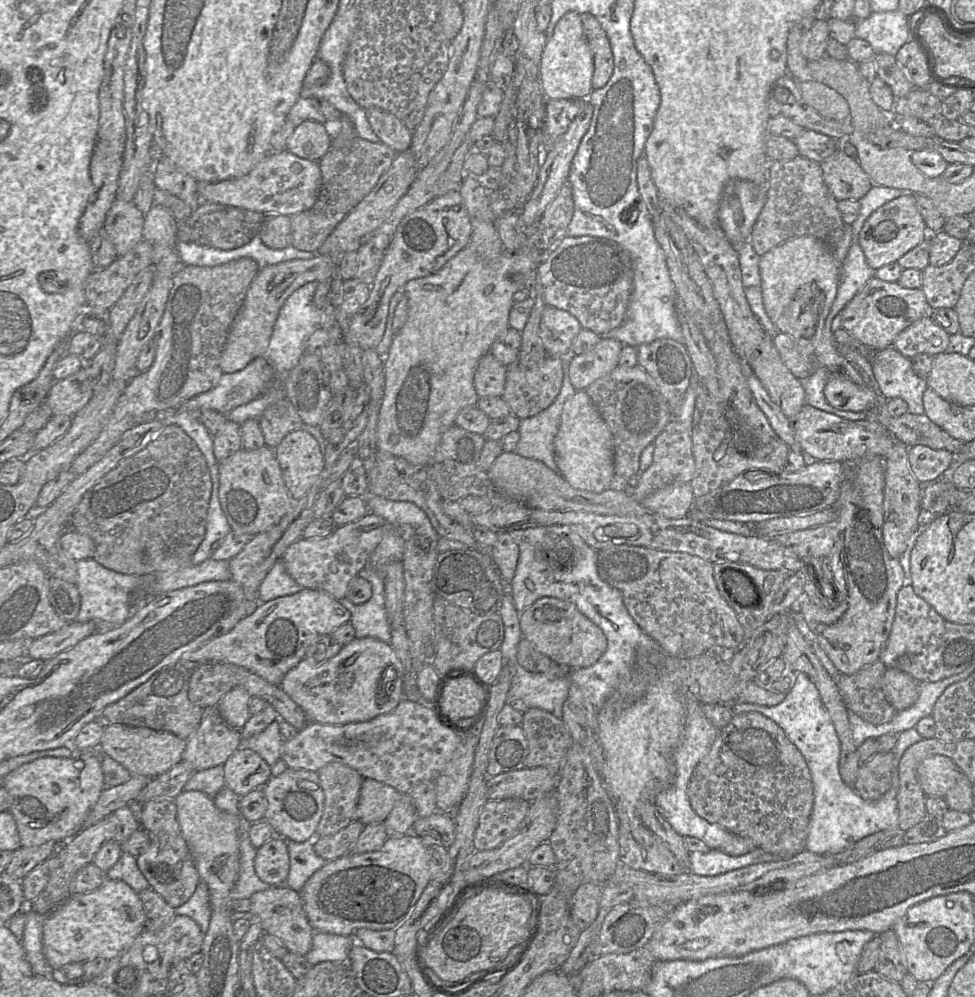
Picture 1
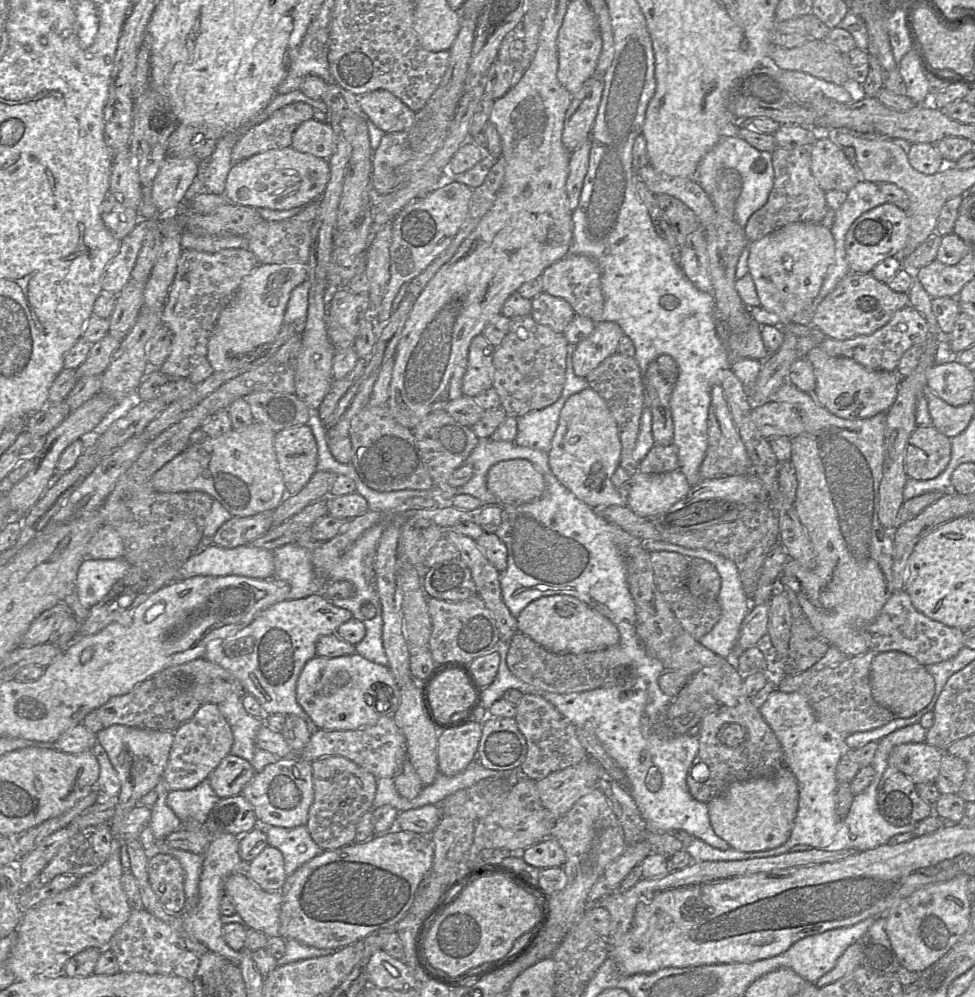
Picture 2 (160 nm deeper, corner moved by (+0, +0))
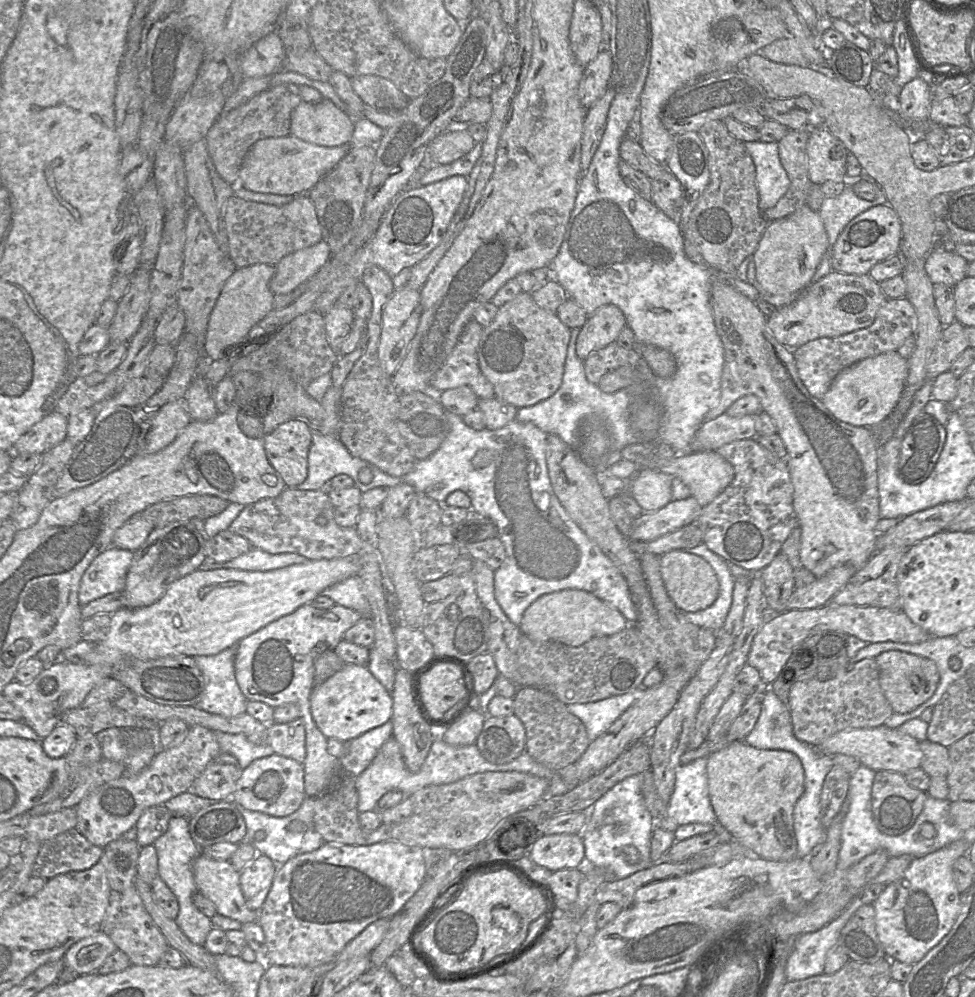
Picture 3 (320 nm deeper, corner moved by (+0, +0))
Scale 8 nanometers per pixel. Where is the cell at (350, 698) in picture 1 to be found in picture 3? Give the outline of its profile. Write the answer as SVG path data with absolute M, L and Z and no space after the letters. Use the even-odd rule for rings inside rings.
M345 664L323 683L313 687L310 710L326 738L348 741L391 720L393 698L367 666Z

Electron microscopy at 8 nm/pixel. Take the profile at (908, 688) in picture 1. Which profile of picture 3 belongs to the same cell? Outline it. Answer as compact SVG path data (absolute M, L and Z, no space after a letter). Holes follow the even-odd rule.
M891 650L881 653L875 658L879 669L879 682L883 694L894 713L904 714L932 697L936 691L940 675L934 661L903 651Z

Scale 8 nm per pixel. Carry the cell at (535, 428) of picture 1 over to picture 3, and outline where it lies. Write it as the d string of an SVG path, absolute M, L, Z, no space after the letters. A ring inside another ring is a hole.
M580 328L571 329L570 341L568 344L567 355L564 366L562 383L559 389L549 398L538 402L535 405L517 408L516 420L523 423L532 423L546 434L555 434L572 448L578 450L581 445L581 423L589 415L599 416L605 423L609 433L610 447L608 452L601 458L595 467L597 479L600 484L600 477L610 475L608 468L613 462L621 458L620 454L612 452L612 444L615 439L620 437L620 416L629 416L631 406L631 396L624 390L615 393L605 393L598 385L589 382L585 375L583 360L576 353L576 340ZM568 394L571 396L570 402L564 402L562 396Z

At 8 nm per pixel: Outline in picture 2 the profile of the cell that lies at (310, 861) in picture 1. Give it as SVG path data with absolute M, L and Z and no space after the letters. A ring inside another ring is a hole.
M257 820L257 826L266 834L268 845L281 851L286 877L323 852L313 841L305 825L284 828L261 824Z

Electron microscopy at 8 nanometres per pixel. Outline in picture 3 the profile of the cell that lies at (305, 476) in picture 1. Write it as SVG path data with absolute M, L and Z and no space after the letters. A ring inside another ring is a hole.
M291 418L265 435L267 459L282 476L286 487L296 488L306 480L312 436L311 425L302 418Z

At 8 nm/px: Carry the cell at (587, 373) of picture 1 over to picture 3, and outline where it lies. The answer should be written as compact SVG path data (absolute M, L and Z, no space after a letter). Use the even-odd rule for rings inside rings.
M613 304L599 307L589 315L580 328L576 340L576 353L585 360L590 353L615 342L622 329L627 325L624 313Z

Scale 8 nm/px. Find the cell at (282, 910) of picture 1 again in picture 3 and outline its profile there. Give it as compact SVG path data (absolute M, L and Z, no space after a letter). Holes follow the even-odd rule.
M201 853L192 864L197 890L216 906L217 913L242 924L258 922L258 911L251 910L240 886L240 872L230 860L216 860Z

